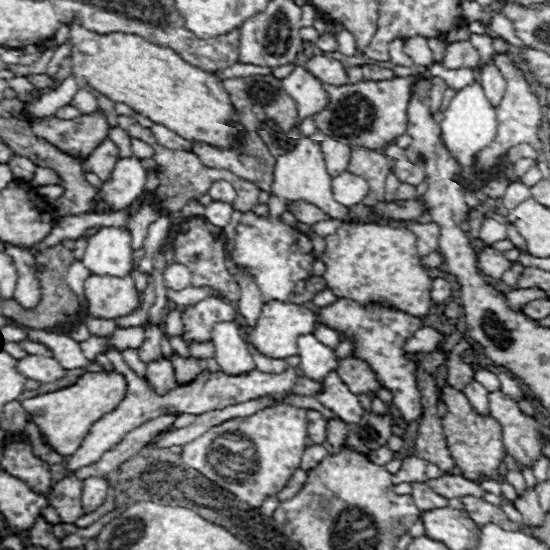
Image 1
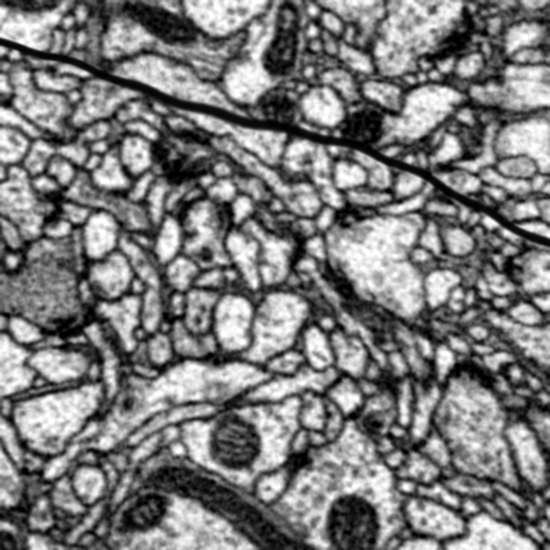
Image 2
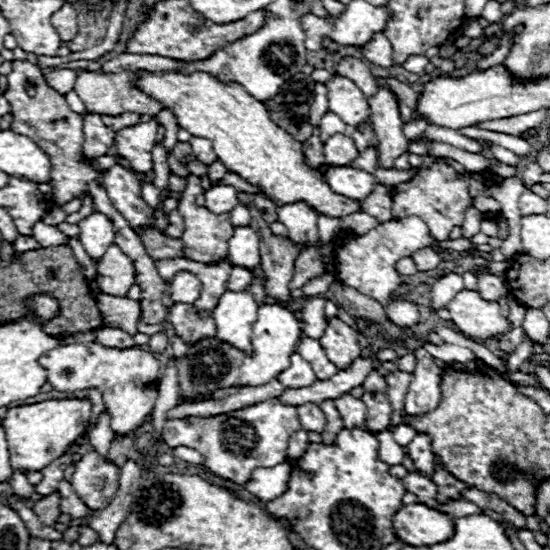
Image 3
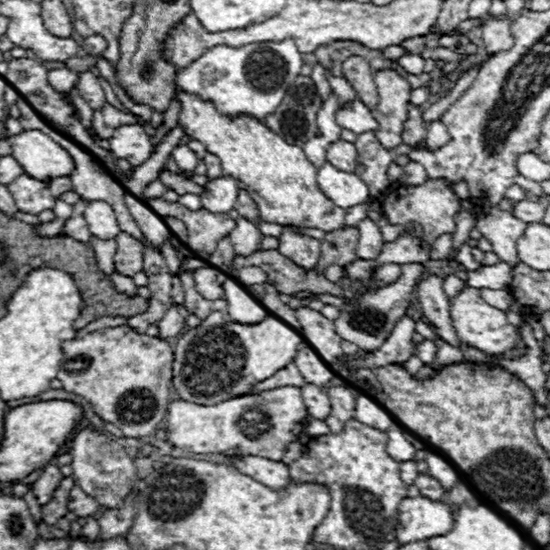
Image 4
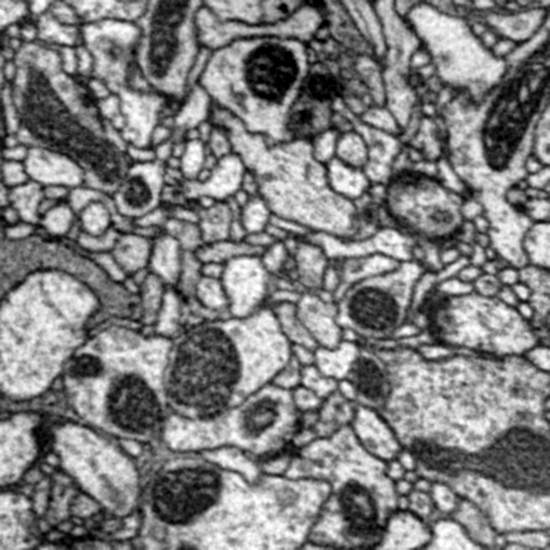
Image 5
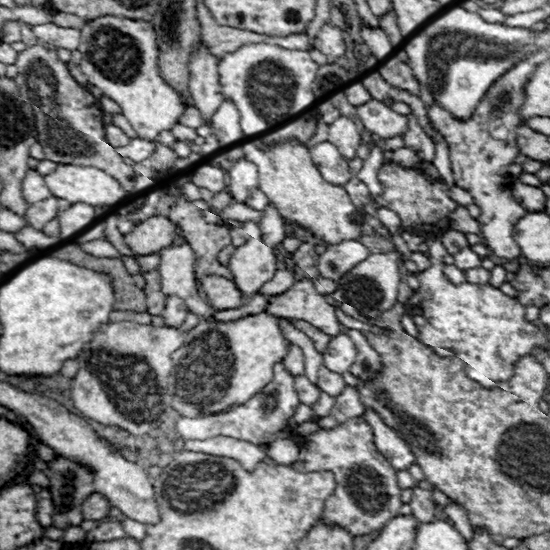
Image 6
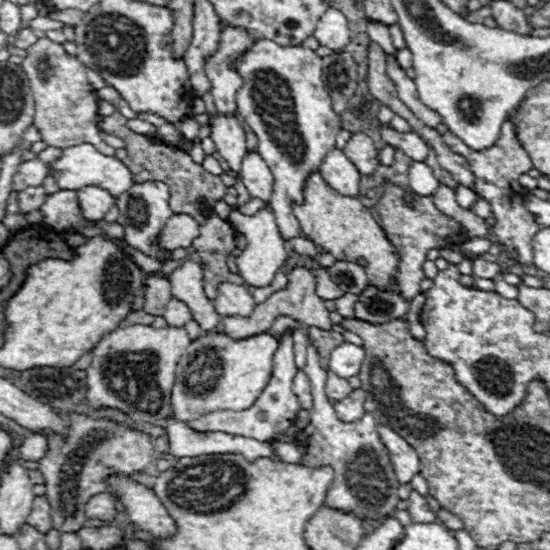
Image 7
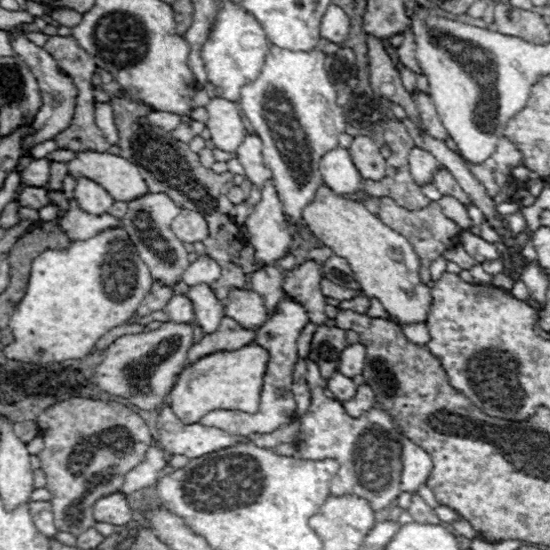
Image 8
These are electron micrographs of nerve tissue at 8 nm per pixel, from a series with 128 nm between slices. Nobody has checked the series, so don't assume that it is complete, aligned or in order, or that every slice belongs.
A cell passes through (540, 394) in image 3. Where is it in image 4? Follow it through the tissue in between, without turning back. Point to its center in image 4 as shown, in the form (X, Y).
(546, 430)

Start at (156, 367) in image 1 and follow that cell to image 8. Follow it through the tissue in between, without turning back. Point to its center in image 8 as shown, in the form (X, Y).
(181, 309)

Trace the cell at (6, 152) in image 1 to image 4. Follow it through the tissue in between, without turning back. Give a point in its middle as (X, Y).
(43, 158)

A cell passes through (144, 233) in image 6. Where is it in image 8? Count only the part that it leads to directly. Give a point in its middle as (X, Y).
(191, 226)

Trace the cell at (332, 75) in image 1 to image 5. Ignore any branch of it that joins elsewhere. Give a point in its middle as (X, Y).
(369, 72)

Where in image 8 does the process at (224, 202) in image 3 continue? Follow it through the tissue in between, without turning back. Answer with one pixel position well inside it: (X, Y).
(227, 128)

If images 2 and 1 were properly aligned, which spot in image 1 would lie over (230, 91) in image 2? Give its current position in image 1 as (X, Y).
(229, 77)

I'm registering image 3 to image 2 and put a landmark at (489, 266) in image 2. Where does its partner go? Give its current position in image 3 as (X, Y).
(485, 275)

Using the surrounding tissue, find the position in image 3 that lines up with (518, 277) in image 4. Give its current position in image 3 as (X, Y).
(523, 272)

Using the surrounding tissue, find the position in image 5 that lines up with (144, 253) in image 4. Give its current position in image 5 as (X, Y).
(138, 260)

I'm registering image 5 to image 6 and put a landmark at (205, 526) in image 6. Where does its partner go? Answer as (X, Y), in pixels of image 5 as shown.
(203, 527)

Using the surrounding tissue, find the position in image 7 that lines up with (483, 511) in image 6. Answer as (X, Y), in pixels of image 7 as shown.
(479, 511)

